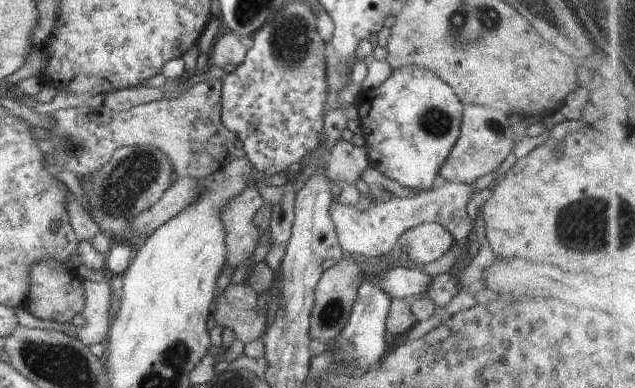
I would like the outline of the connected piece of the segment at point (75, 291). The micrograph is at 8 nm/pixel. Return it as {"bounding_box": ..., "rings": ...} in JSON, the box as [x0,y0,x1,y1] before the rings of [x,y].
{"bounding_box":[24,258,85,324],"rings":[[[47,258],[29,268],[29,289],[24,302],[24,309],[36,318],[55,320],[69,324],[85,307],[83,279],[72,267],[60,264],[55,258]]]}

